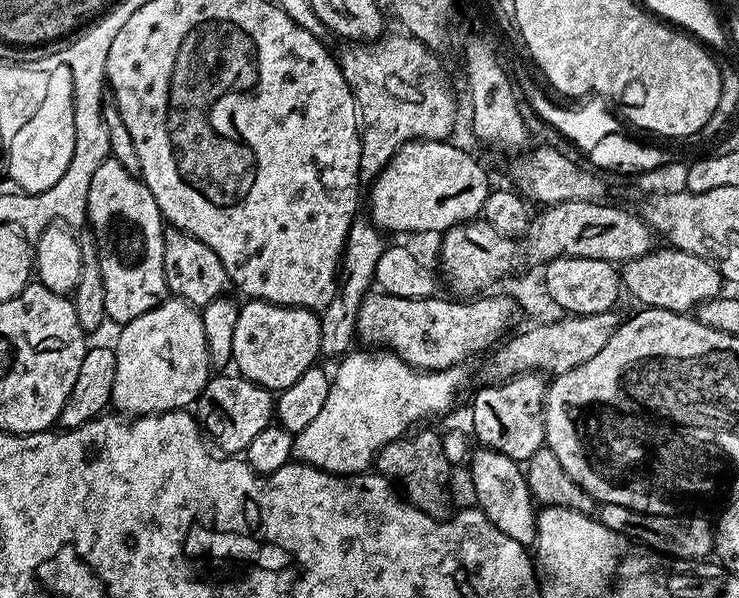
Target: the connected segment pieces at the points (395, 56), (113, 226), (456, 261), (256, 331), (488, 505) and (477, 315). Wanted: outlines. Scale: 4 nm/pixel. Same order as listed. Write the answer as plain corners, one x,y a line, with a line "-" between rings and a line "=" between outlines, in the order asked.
407,34
389,35
375,42
360,42
348,46
338,63
344,70
346,82
352,87
356,98
356,111
360,126
360,178
371,182
388,164
390,158
406,142
411,140
448,140
456,124
456,96
448,89
444,68
435,51
413,40
=
111,158
102,162
102,166
98,166
98,171
94,173
94,178
90,178
86,224
97,242
98,266
102,270
102,282
106,292
106,317
109,321
117,320
117,325
120,326
129,324
134,318
138,318
138,314
146,314
146,310
154,310
164,300
169,299
164,269
166,221
154,194
150,194
137,173
126,170
122,162
=
483,218
469,220
467,224
456,224
443,233
443,244
440,248
444,276
453,288
455,295
460,298
472,298
485,290
491,289
493,284
513,271
516,255
520,248
515,239
504,236
494,226
487,224
=
253,299
240,304
232,351
232,364
239,375
279,394
294,386
294,382
317,363
319,356
320,316
313,309
291,308
=
477,447
472,456
470,471
473,476
474,489
477,494
475,507
506,534
506,538
514,538
514,542
525,546
535,545
536,542
536,513
537,505
528,488
525,469
506,454
498,454
489,448
=
383,290
369,291
358,310
356,319
356,335
359,343
392,352
398,358
405,360
411,368
421,372
441,372
447,368
463,365
465,363
463,360
478,355
483,348
491,349
497,342
503,341
509,331
507,328
515,322
516,316
518,317
518,305
508,296
484,294
467,302
460,298
451,298
452,300
439,300
439,298
440,296
436,294
406,298
391,296

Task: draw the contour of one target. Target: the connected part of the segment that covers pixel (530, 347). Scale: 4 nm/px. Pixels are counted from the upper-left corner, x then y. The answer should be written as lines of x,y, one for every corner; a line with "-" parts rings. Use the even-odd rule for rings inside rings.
613,310
589,316
565,314
558,322
536,327
528,326
525,332
520,332
517,336
509,335
491,353
493,356
489,358
488,365
484,368
485,374
489,376
487,379
492,382
503,382
512,379
519,372
547,374
555,378
574,370
574,366
582,366
582,362
590,362
590,358
594,358
594,354
598,354
602,346
610,342
610,338
620,327
622,316
618,313
619,311

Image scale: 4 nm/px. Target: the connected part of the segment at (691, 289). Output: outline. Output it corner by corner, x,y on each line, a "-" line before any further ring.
653,247
638,258
623,261
622,284
627,295
629,292
637,300
637,305
688,314
721,295
722,277
713,261
681,248
663,247

